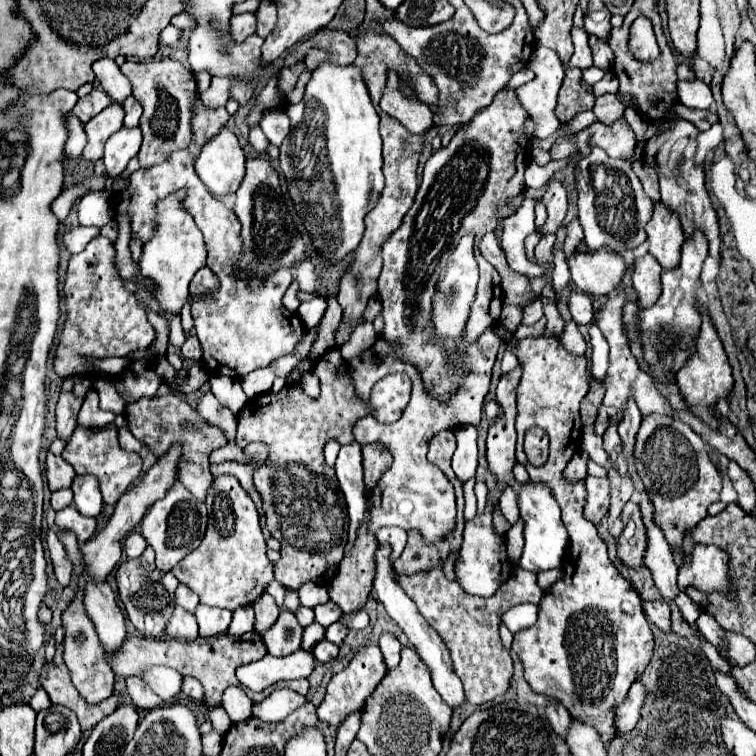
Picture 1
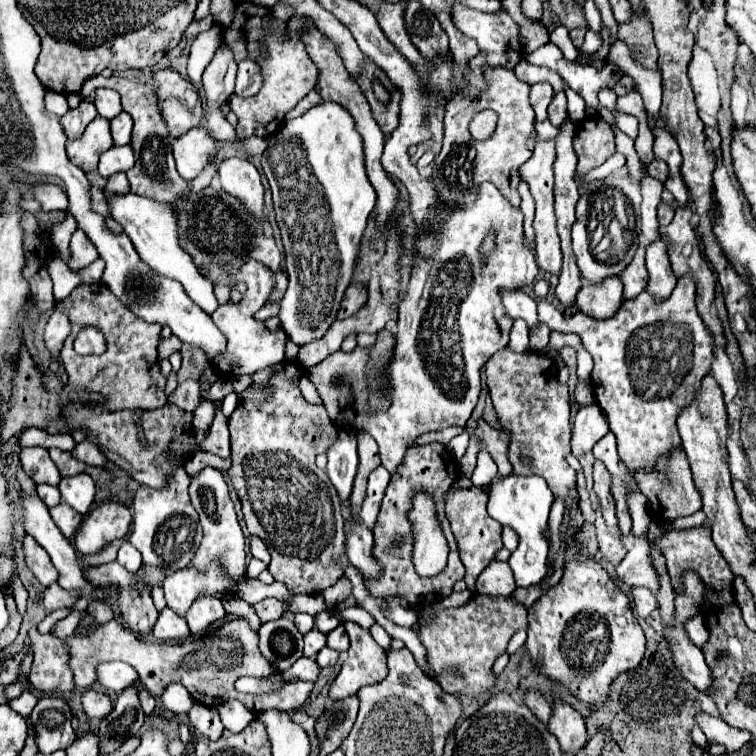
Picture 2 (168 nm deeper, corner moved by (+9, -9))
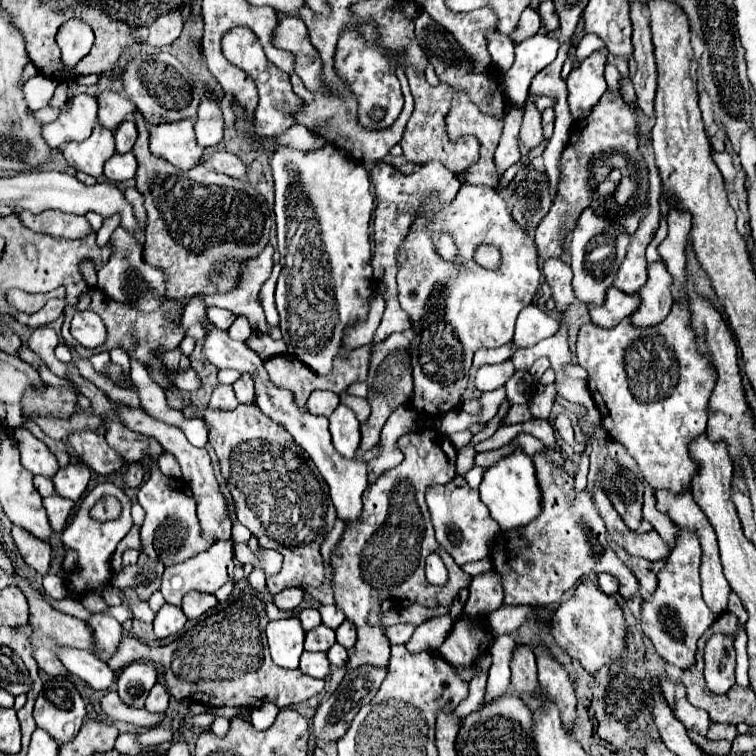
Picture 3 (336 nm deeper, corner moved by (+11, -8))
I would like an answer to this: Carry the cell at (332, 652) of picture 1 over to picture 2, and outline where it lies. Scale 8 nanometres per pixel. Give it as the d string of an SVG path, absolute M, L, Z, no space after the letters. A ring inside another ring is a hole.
M323 647L319 651L319 655L317 655L319 667L333 667L337 663L337 659L339 659L339 653L333 651L333 649L329 649L329 647Z

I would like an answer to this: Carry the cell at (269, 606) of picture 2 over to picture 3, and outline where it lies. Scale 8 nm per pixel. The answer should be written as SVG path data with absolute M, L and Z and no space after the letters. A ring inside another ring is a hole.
M285 588L279 594L275 594L275 602L273 604L289 612L289 610L295 610L297 606L301 606L301 602L303 602L303 590Z

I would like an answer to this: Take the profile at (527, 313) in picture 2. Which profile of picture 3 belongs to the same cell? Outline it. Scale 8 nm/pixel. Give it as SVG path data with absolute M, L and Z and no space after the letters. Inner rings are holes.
M531 304L531 306L525 306L517 318L513 342L519 348L531 348L543 338L549 338L551 334L555 334L557 330L559 330L559 322L547 316L539 306Z

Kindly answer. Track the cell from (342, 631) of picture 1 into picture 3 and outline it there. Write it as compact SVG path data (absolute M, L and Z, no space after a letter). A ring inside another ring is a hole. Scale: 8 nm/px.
M345 620L345 622L335 630L335 634L337 634L337 642L339 642L341 646L345 646L347 650L353 648L353 644L355 644L355 640L357 640L357 634L355 634L351 622Z

